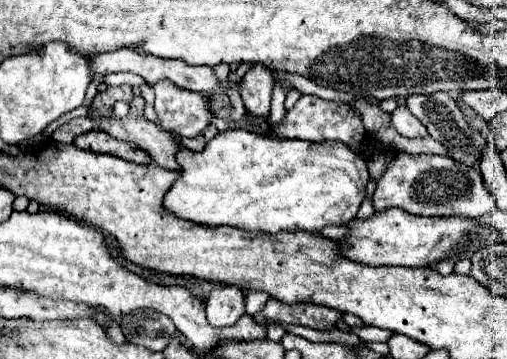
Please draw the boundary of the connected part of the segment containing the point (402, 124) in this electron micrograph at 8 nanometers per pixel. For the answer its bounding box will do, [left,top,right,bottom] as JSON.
[392,107,428,139]

